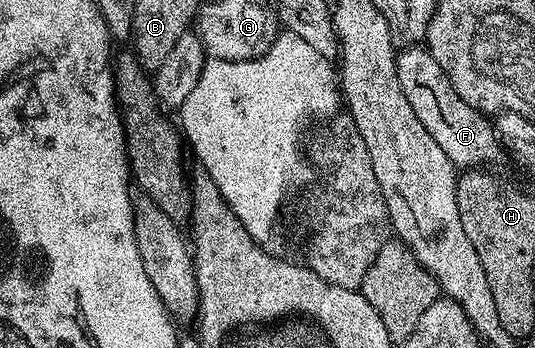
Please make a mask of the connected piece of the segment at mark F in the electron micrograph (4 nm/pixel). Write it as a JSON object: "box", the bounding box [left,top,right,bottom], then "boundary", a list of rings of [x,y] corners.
{"box":[395,45,505,168],"boundary":[[[409,45],[398,51],[395,63],[397,64],[397,80],[409,100],[413,112],[417,112],[417,120],[421,120],[421,124],[425,124],[425,132],[429,132],[429,136],[433,136],[433,140],[437,140],[441,152],[445,152],[445,156],[449,156],[449,160],[455,167],[483,168],[488,165],[486,162],[495,162],[499,157],[504,156],[505,150],[496,137],[496,127],[493,125],[492,119],[483,111],[475,110],[469,104],[465,104],[465,100],[461,100],[461,96],[457,94],[457,88],[453,88],[449,76],[445,76],[445,72],[441,68],[441,64],[437,64],[437,60],[433,60],[430,50],[422,45]]]}

